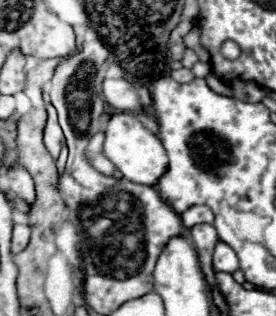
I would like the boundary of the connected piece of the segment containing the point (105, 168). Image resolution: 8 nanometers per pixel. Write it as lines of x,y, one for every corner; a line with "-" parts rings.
98,132
96,136
90,138
90,144
88,144
88,148
86,148
86,158
88,158
88,162
90,162
98,172
102,172
102,174
106,174
106,176
112,176
114,170
116,170
116,166
104,156
102,144
104,144
104,132

